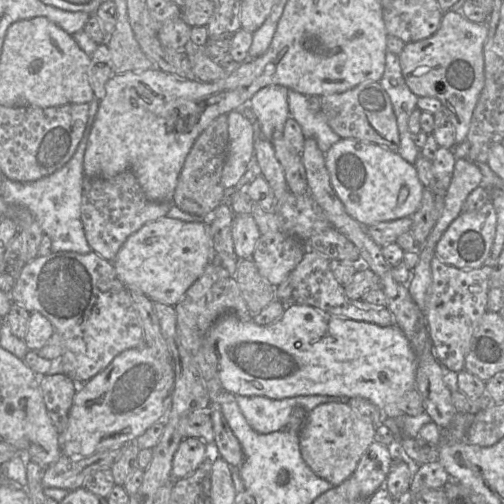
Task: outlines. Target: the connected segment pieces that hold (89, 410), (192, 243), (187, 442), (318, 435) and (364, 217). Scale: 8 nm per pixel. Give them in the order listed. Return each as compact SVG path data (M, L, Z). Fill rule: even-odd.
M145 345L121 352L112 362L87 382L78 384L68 415L66 430L60 435L61 454L89 456L135 442L151 425L167 416L172 401L174 371L171 362L161 362Z
M164 216L145 224L130 235L112 264L117 277L128 289L138 289L152 302L160 302L174 307L189 287L202 275L206 266L212 263L213 255L207 221L185 222Z
M186 437L179 444L172 460L172 479L185 478L192 474L210 455L211 449L195 437Z
M326 402L311 410L299 433L302 458L319 477L337 486L349 479L359 460L375 441L376 426L348 403Z
M341 138L325 153L325 162L347 213L365 227L412 217L421 205L424 186L415 166L382 145Z

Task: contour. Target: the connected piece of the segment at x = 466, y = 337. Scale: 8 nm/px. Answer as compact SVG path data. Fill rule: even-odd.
M436 255L431 260L432 284L427 292L424 315L428 324L434 353L449 371L464 369L465 356L474 331L487 311L489 278L492 267L460 269L442 262Z

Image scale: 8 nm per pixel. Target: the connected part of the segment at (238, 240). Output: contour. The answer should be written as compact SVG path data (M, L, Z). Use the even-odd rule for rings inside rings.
M235 215L232 221L234 253L239 259L251 259L261 236L258 225L250 215Z

